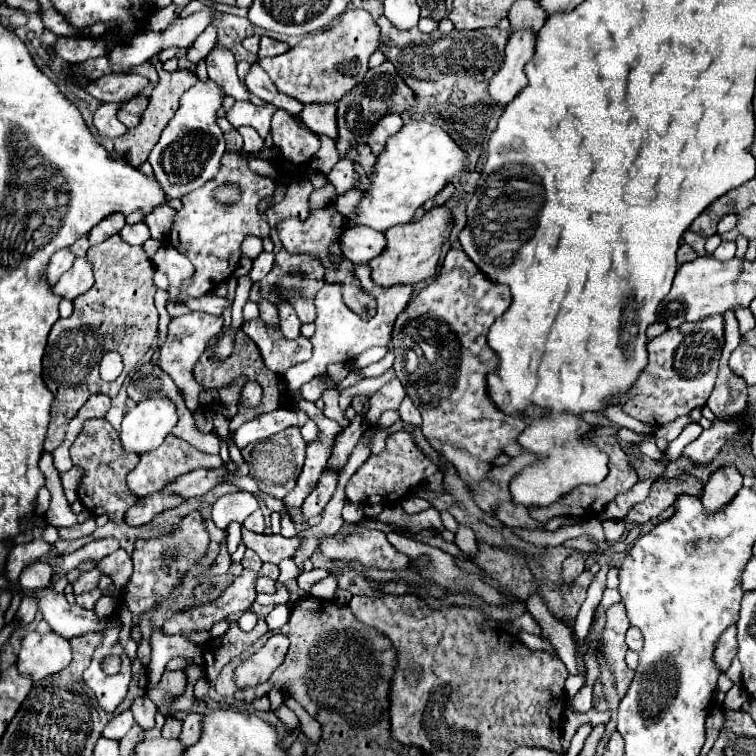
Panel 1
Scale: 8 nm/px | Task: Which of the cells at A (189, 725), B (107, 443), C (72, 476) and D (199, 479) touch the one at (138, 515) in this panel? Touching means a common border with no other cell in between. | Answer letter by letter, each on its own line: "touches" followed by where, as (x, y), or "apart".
A: apart
B: touches (129, 508)
C: apart
D: touches (172, 494)

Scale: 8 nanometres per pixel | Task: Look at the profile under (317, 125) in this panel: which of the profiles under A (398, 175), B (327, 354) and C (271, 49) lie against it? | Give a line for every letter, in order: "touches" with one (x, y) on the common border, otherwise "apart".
A: apart
B: apart
C: apart

